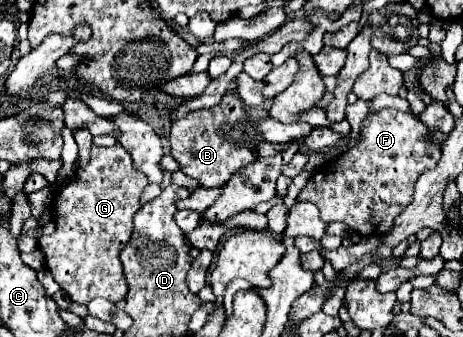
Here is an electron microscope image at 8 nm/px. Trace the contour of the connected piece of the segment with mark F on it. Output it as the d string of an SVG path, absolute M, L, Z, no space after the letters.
M382 109L382 111L378 111L376 115L368 115L368 117L362 121L362 137L364 137L364 141L360 141L358 145L354 145L354 147L348 149L346 153L338 155L334 161L328 161L328 163L322 167L322 171L318 171L318 177L316 177L316 179L312 177L312 179L306 183L306 187L300 191L297 200L316 203L316 207L320 209L320 217L322 217L322 221L326 221L326 223L340 221L340 223L344 223L346 227L350 227L352 231L356 231L356 233L360 233L360 235L366 235L366 237L372 237L372 235L386 235L386 233L392 229L394 219L412 203L412 199L414 199L414 185L416 185L418 177L422 175L424 169L430 169L430 167L436 165L436 161L438 161L440 155L442 155L442 147L436 145L436 143L432 143L432 139L428 137L428 127L426 127L416 115L404 113L404 111L396 111L396 109Z

